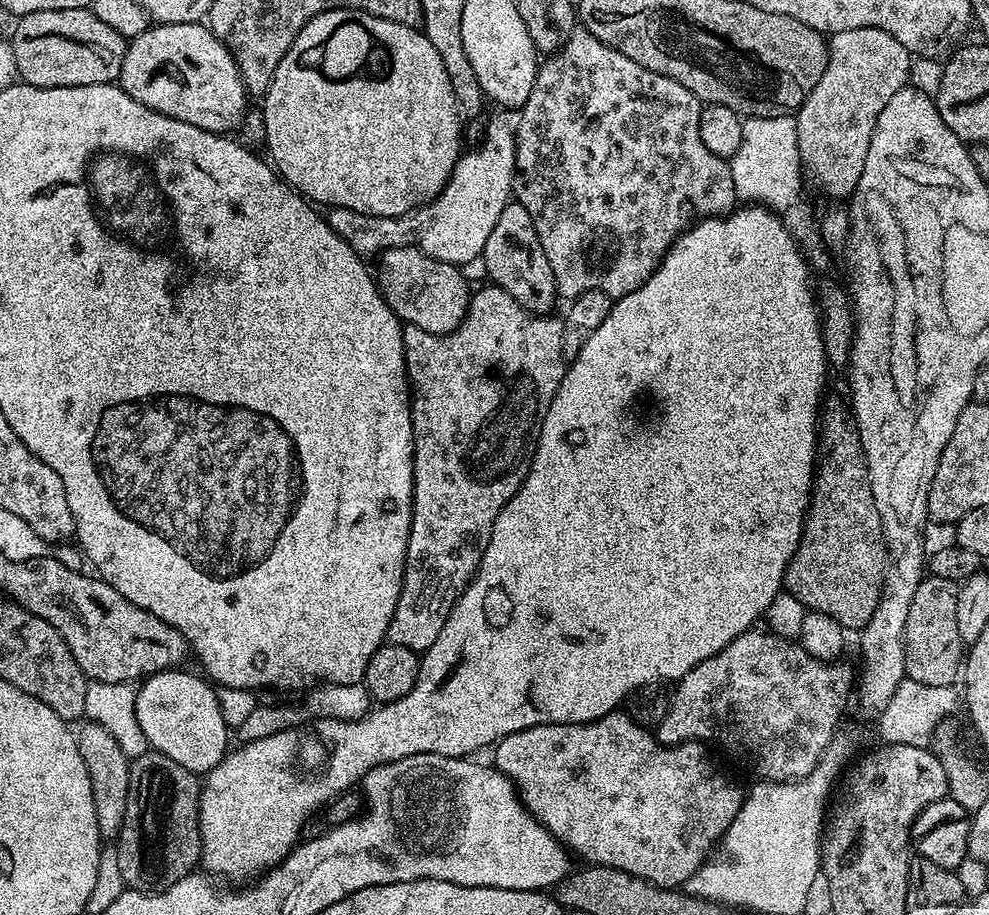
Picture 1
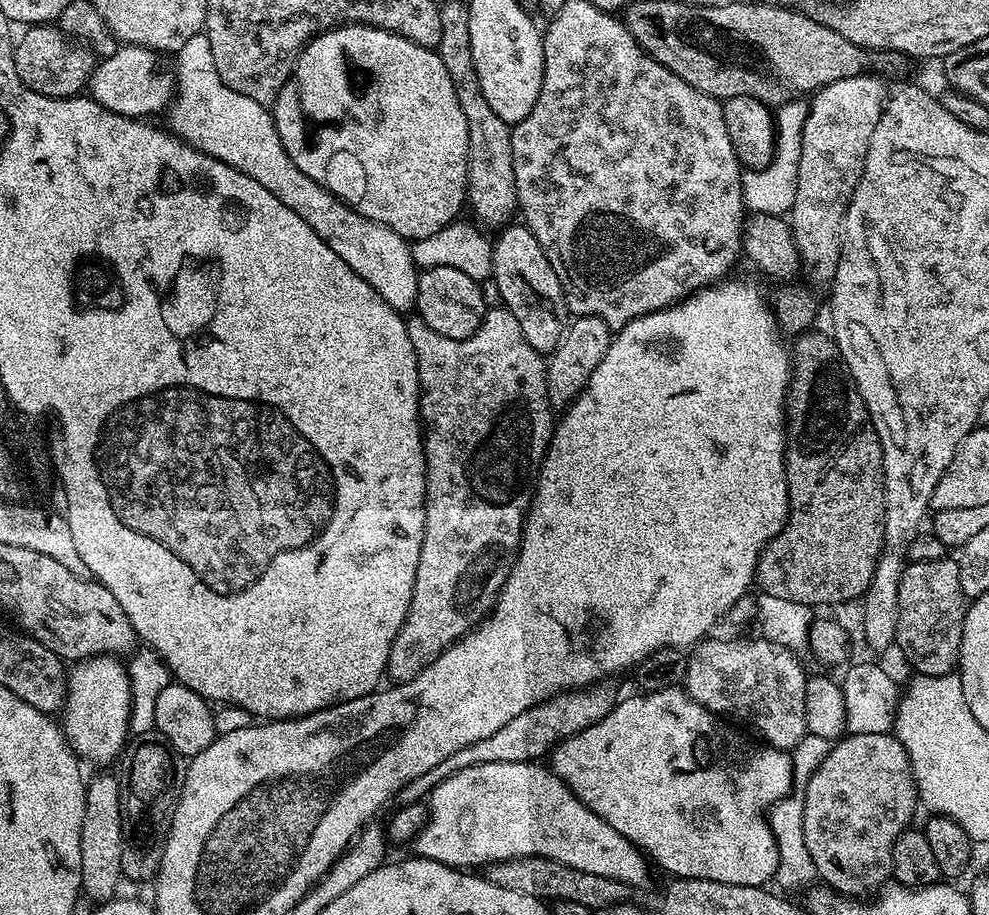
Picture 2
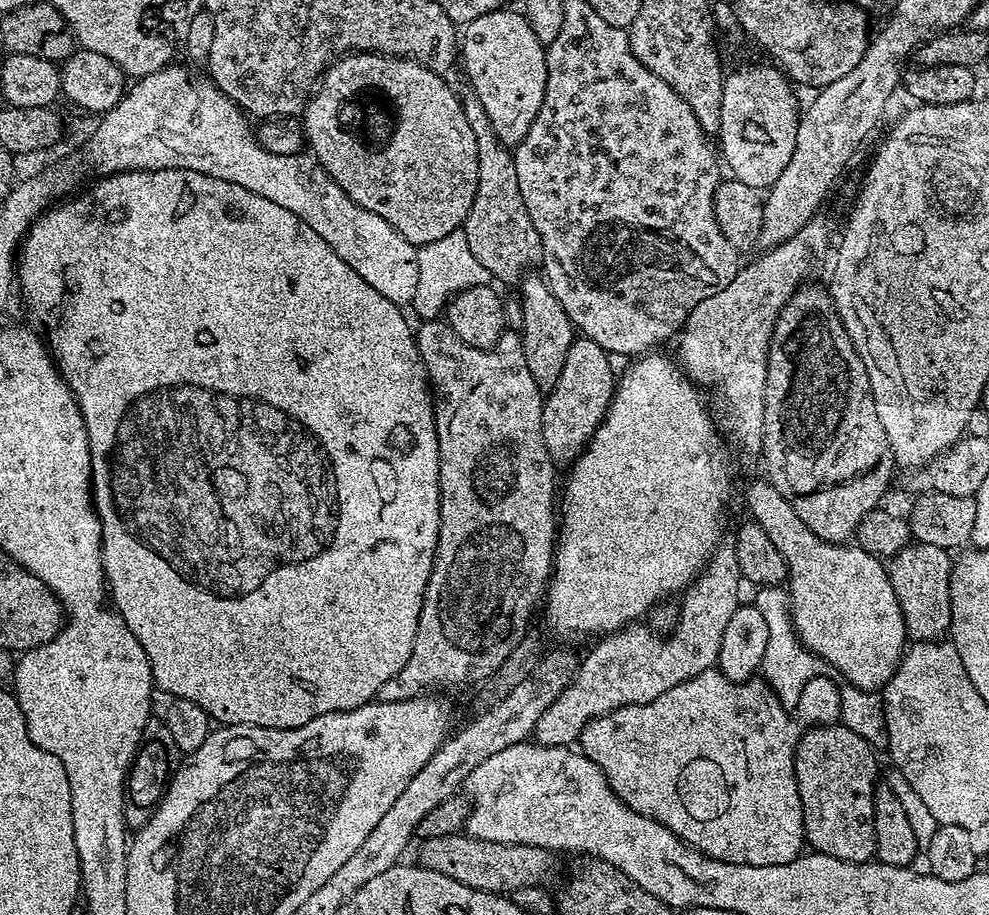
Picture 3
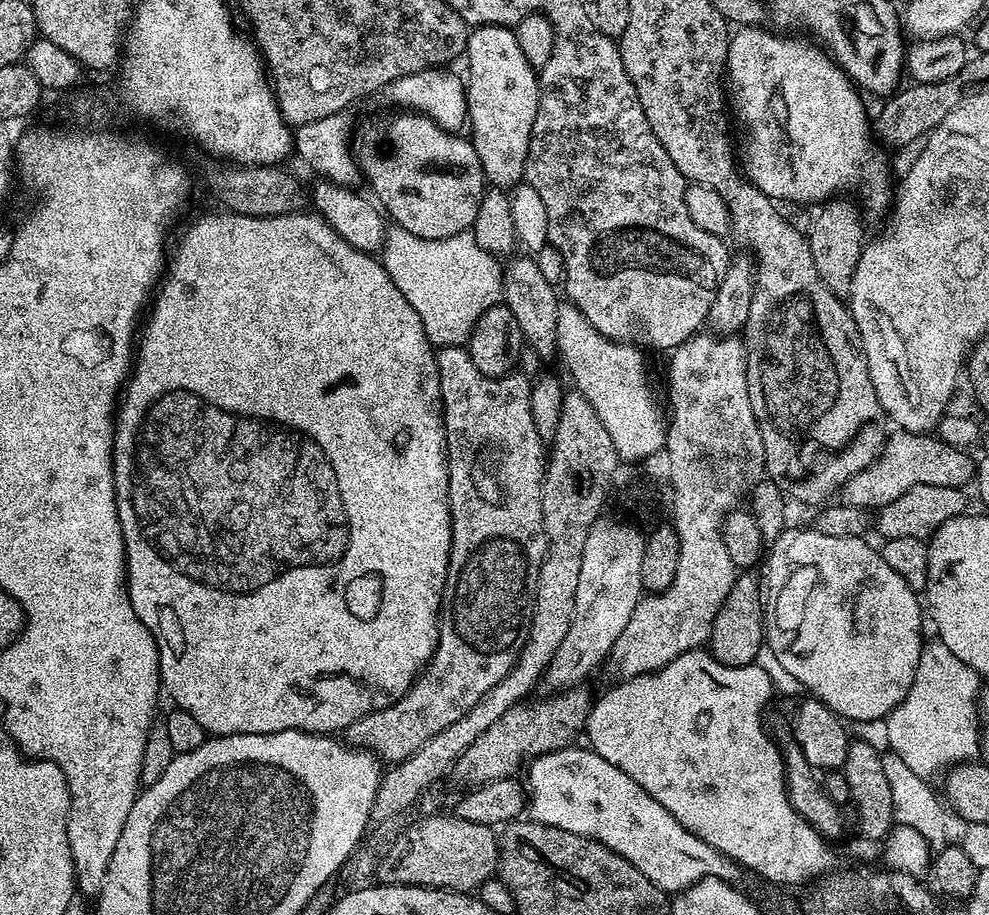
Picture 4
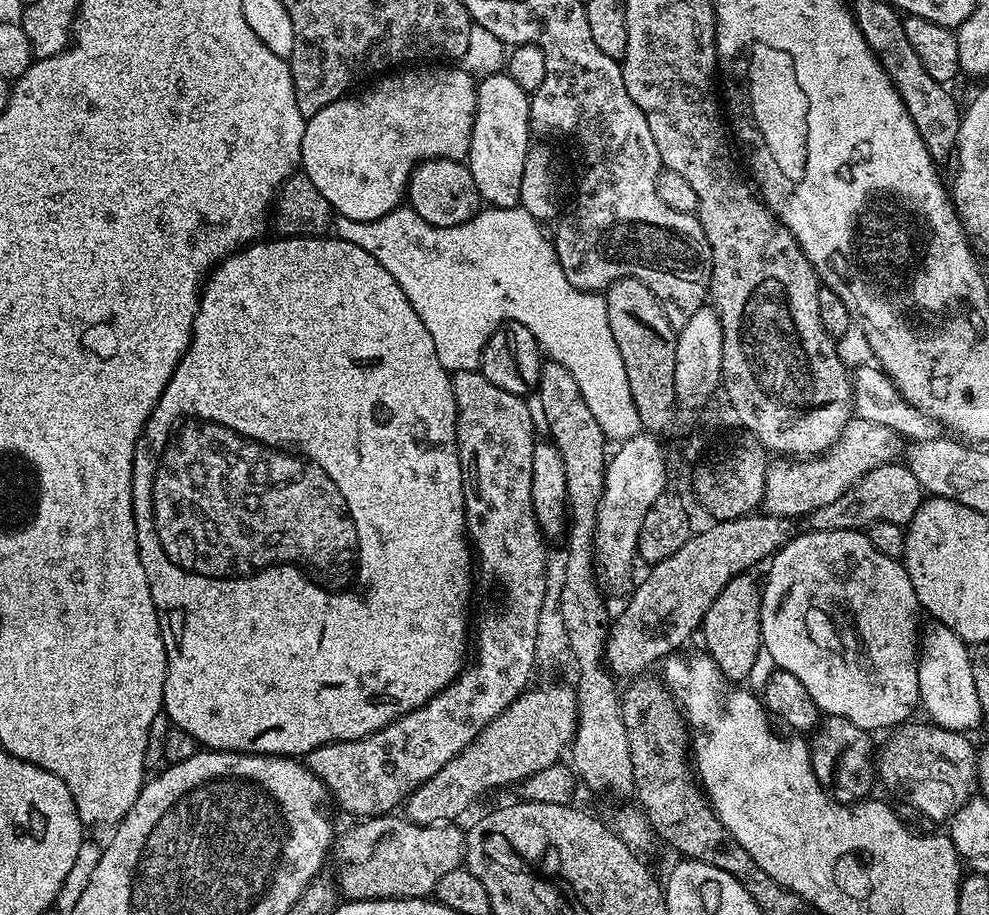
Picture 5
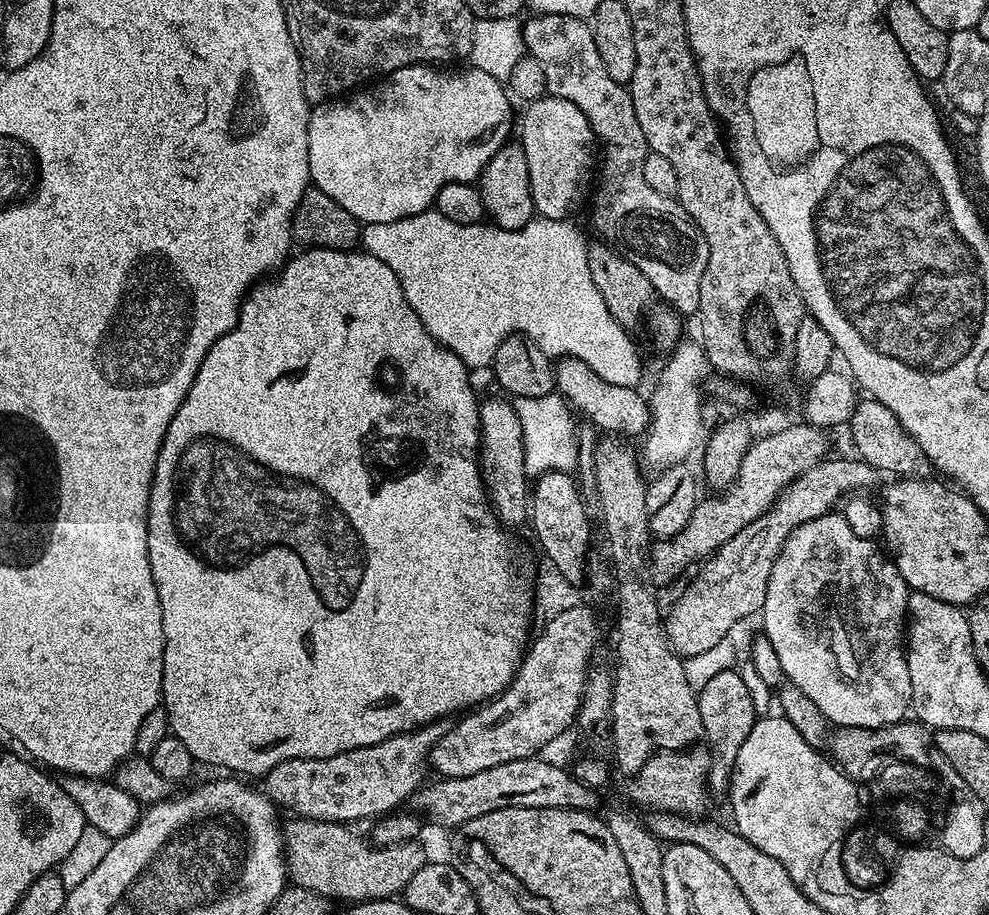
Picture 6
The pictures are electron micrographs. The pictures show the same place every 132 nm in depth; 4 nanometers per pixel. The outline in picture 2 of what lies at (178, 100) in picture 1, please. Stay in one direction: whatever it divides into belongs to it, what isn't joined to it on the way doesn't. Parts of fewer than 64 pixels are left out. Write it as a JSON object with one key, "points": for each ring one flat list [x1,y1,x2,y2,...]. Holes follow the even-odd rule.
{"points":[[135,46,117,47,112,56,103,57,92,72,87,91,106,110,123,116,152,118,155,112,163,113,171,105,176,90,176,74,167,55,153,48]]}

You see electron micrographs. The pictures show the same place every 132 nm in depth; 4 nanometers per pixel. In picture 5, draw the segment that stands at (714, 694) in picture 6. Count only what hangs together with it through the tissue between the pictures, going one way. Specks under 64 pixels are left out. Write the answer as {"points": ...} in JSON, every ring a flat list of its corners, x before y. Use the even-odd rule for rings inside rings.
{"points":[[740,573,733,576,723,587,722,593,711,603,704,615,700,627,700,636,704,638,703,647,712,661,729,679,743,679,754,666,760,653,761,585,751,577,751,573]]}

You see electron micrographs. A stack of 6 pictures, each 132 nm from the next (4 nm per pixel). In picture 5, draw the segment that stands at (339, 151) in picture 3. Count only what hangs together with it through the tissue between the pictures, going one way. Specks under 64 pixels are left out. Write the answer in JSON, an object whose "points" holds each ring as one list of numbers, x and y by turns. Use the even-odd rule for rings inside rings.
{"points":[[422,160,408,179,407,203,426,222,436,228,458,226,481,211,482,201,478,186,470,174,467,163,459,160]]}

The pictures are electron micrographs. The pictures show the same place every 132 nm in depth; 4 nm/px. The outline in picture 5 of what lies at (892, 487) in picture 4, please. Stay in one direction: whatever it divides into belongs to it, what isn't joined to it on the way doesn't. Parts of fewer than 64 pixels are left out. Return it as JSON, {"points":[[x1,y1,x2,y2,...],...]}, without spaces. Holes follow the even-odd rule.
{"points":[[857,418,849,420,844,433,826,452,815,458,776,458,765,476,762,508,769,516,807,517,814,510,842,498,870,470,893,463,901,455,901,437,892,428]]}

